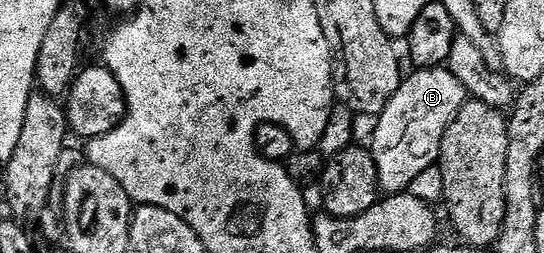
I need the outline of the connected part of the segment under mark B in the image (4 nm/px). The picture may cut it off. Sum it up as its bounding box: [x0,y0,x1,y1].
[371,67,466,194]

